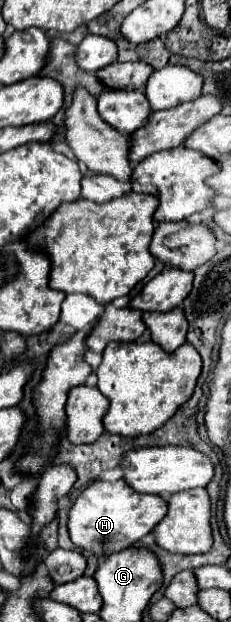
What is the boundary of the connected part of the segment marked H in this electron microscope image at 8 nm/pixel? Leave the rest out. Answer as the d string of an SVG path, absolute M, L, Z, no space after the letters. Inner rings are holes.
M98 480L76 498L70 510L68 532L76 546L82 550L94 550L98 558L104 558L136 544L142 536L152 532L152 528L160 524L160 516L164 516L164 504L166 500L162 496L140 496L140 492L132 492L122 480Z

